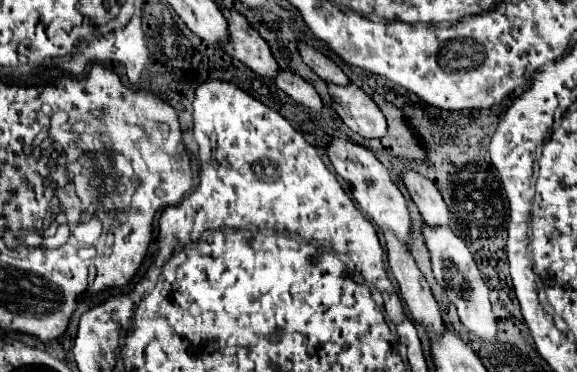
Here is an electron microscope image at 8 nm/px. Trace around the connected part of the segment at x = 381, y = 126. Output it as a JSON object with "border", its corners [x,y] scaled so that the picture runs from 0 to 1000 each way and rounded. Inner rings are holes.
{"border":[[[568,226],[575,285],[582,306],[607,339],[607,349],[634,371],[662,371],[669,360],[669,317],[652,274],[617,226]]]}

